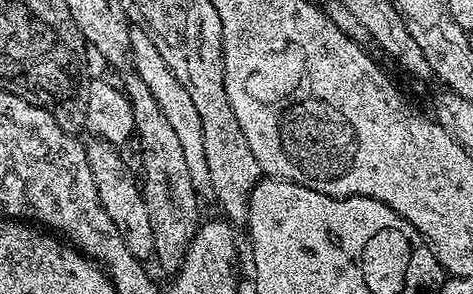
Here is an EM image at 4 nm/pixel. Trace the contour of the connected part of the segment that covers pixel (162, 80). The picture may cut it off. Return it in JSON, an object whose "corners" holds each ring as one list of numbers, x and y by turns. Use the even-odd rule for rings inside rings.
{"corners":[[135,27,131,31,131,65,133,71,149,87,153,99,157,99,157,107,161,107,161,115,169,119,173,132,181,143,181,151,185,154,185,164,189,167,189,179,193,179,193,187,200,198,212,196,211,180,209,179,209,163,205,159,205,131,201,131,201,115,197,115,197,107,193,107,193,99,189,99,189,91,181,87,177,75,169,71,169,63,161,59,161,51,153,47,153,39,145,30]]}

